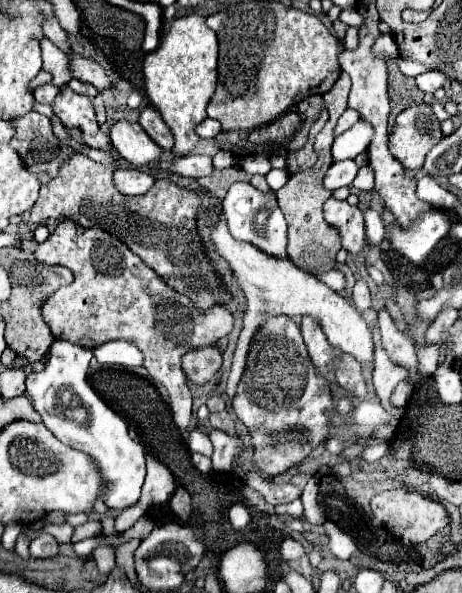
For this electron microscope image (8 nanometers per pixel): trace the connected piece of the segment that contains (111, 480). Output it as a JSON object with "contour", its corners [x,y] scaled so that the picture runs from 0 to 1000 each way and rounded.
{"contour":[[[117,573],[104,597],[95,624],[61,631],[56,664],[69,675],[74,691],[91,702],[95,718],[139,749],[165,759],[186,759],[225,799],[221,843],[234,857],[268,860],[299,847],[303,826],[316,803],[312,755],[277,735],[273,712],[242,695],[225,675],[190,648],[190,614],[199,607],[199,590],[177,587],[139,573]]]}

